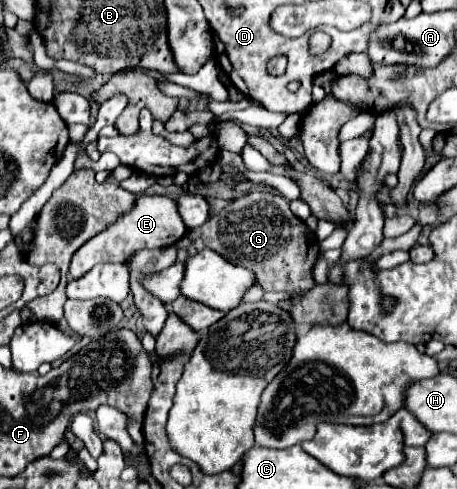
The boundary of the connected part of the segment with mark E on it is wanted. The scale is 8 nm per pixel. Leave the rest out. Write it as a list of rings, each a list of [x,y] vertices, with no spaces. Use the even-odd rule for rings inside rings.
[[[140,195],[136,197],[136,203],[130,211],[122,213],[118,221],[114,221],[110,227],[88,239],[72,257],[70,263],[70,275],[80,277],[88,273],[98,263],[128,263],[130,257],[134,257],[142,249],[158,249],[166,245],[174,245],[178,239],[182,239],[186,233],[186,227],[176,215],[176,205],[170,197],[160,195]]]

